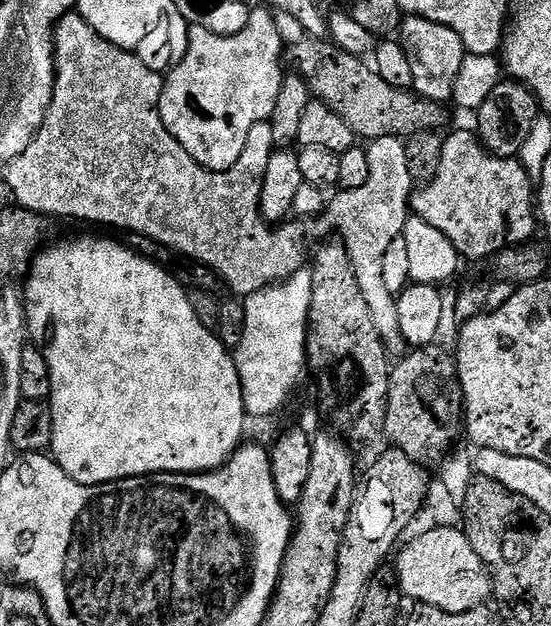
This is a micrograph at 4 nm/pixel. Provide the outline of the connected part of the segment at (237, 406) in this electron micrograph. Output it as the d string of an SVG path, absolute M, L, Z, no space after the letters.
M79 235L76 239L67 239L64 243L45 247L36 254L31 270L26 274L27 287L22 288L22 293L23 300L27 302L27 333L30 342L43 352L45 361L49 363L49 410L53 421L49 451L61 470L73 477L73 481L95 487L98 483L115 483L119 479L128 479L134 475L189 475L213 471L220 467L245 439L243 390L235 360L229 354L228 348L224 347L212 328L197 321L193 305L189 305L188 288L182 287L167 272L166 266L146 259L138 250L130 251L125 244L118 243L115 239L102 239L99 235Z

